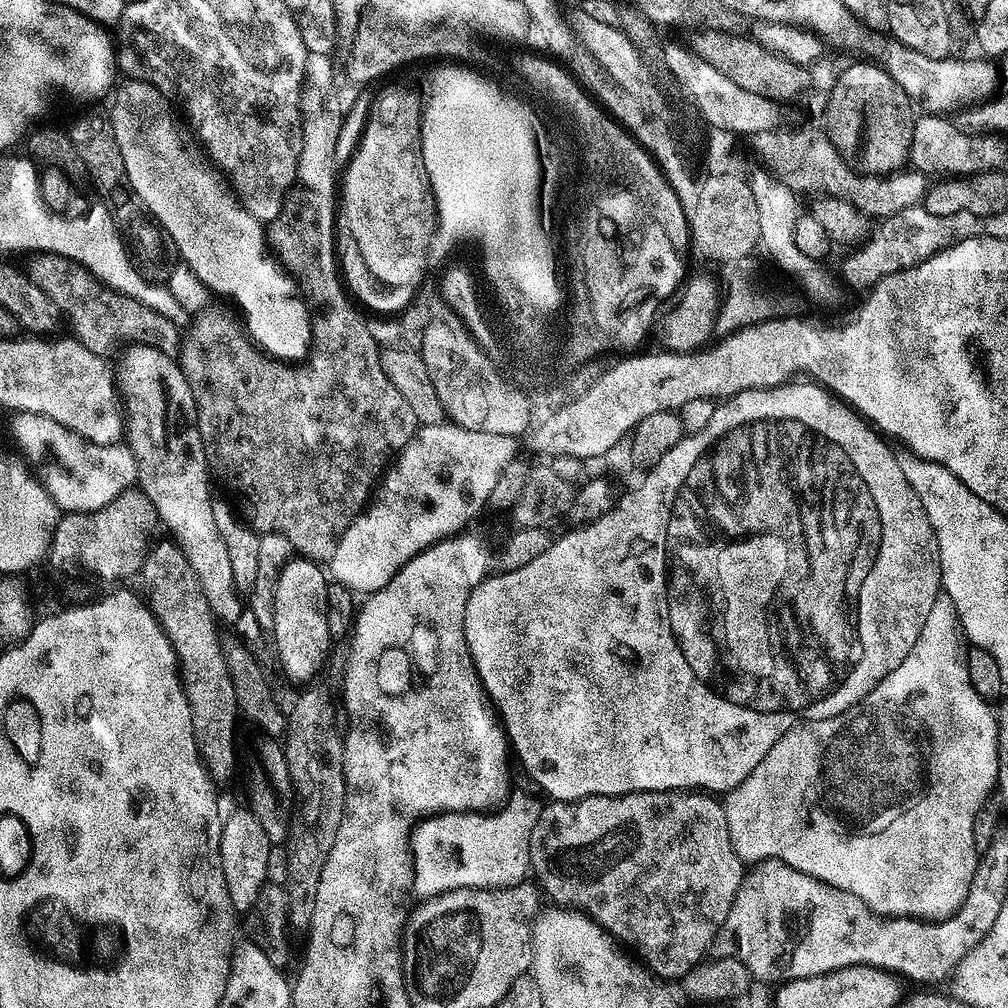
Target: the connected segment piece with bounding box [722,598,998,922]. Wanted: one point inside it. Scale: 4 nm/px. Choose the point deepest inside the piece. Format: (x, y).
(881, 800)

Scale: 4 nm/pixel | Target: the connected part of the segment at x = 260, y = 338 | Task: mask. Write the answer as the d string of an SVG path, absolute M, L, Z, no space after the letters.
M128 78L123 82L125 84L117 83L114 91L111 93L110 101L112 100L112 113L110 113L110 119L114 126L114 138L118 142L118 150L122 154L122 164L126 166L126 178L130 182L130 186L136 192L136 200L144 205L148 215L152 217L153 221L164 229L171 247L175 249L178 256L178 251L180 251L180 256L188 263L189 270L192 271L210 291L232 296L233 302L244 311L245 317L243 316L243 319L246 321L247 335L251 337L265 353L268 353L274 358L283 360L303 359L307 355L308 349L311 347L313 317L311 315L308 316L308 312L310 313L309 305L298 295L297 285L293 282L292 278L287 272L282 270L279 263L276 263L274 260L272 262L264 254L264 248L266 252L265 225L258 218L254 218L254 214L250 214L240 205L240 199L238 199L235 192L232 191L224 173L208 159L204 149L201 148L199 143L194 139L193 133L178 119L177 113L174 111L173 105L170 103L168 97L164 96L154 87L154 85L145 80Z

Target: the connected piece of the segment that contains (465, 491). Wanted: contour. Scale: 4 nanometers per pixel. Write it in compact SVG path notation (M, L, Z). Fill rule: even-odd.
M451 422L417 427L412 441L391 461L375 489L374 498L369 499L364 511L356 515L354 522L350 522L350 526L342 534L330 561L331 579L353 594L377 592L422 550L440 540L463 533L467 529L464 527L480 511L485 511L490 490L506 470L507 464L517 459L516 444L518 440L515 436L486 434Z

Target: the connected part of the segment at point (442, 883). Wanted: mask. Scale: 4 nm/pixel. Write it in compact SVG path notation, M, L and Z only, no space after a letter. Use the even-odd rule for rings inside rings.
M520 792L509 795L506 803L499 810L491 814L482 812L442 812L435 816L429 816L420 821L412 829L412 883L417 897L427 898L437 896L439 892L449 892L454 888L509 888L515 884L523 884L529 879L532 863L530 862L530 834L534 830L534 822L538 822L540 817L541 801L536 801L534 797L527 796Z

